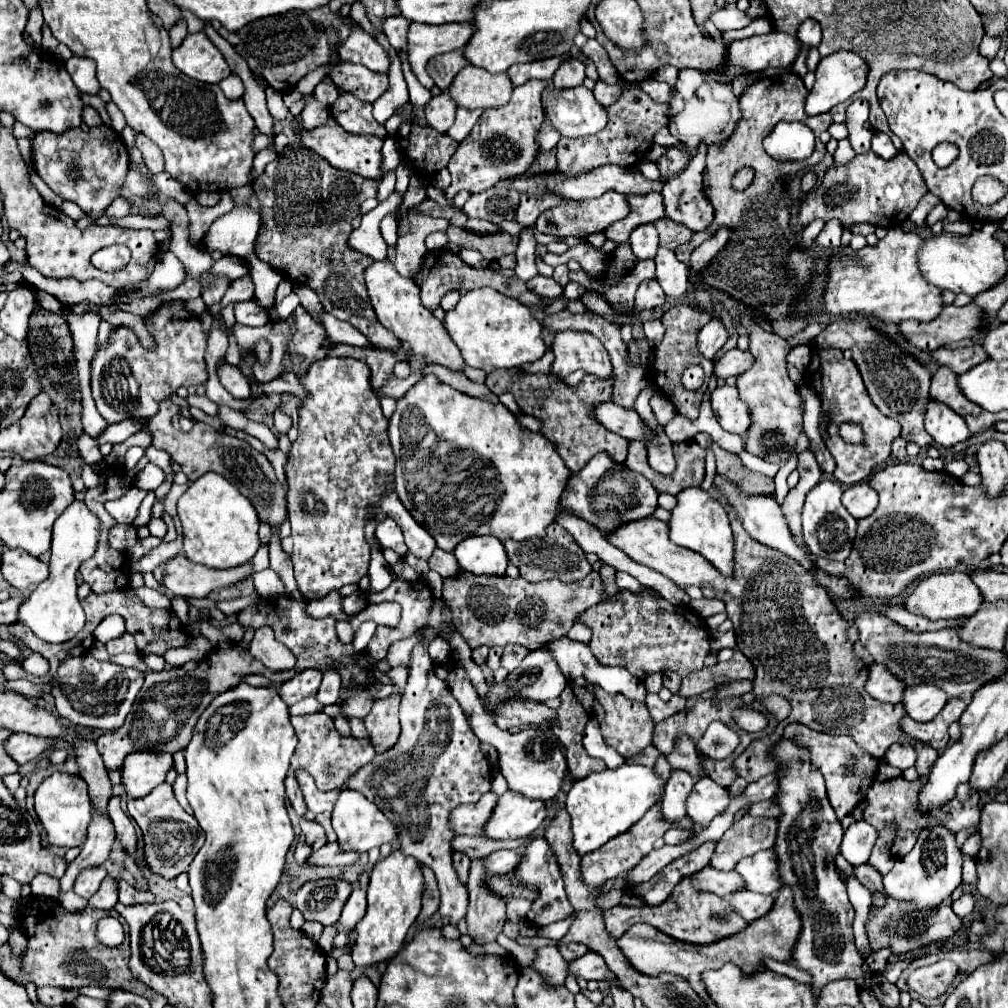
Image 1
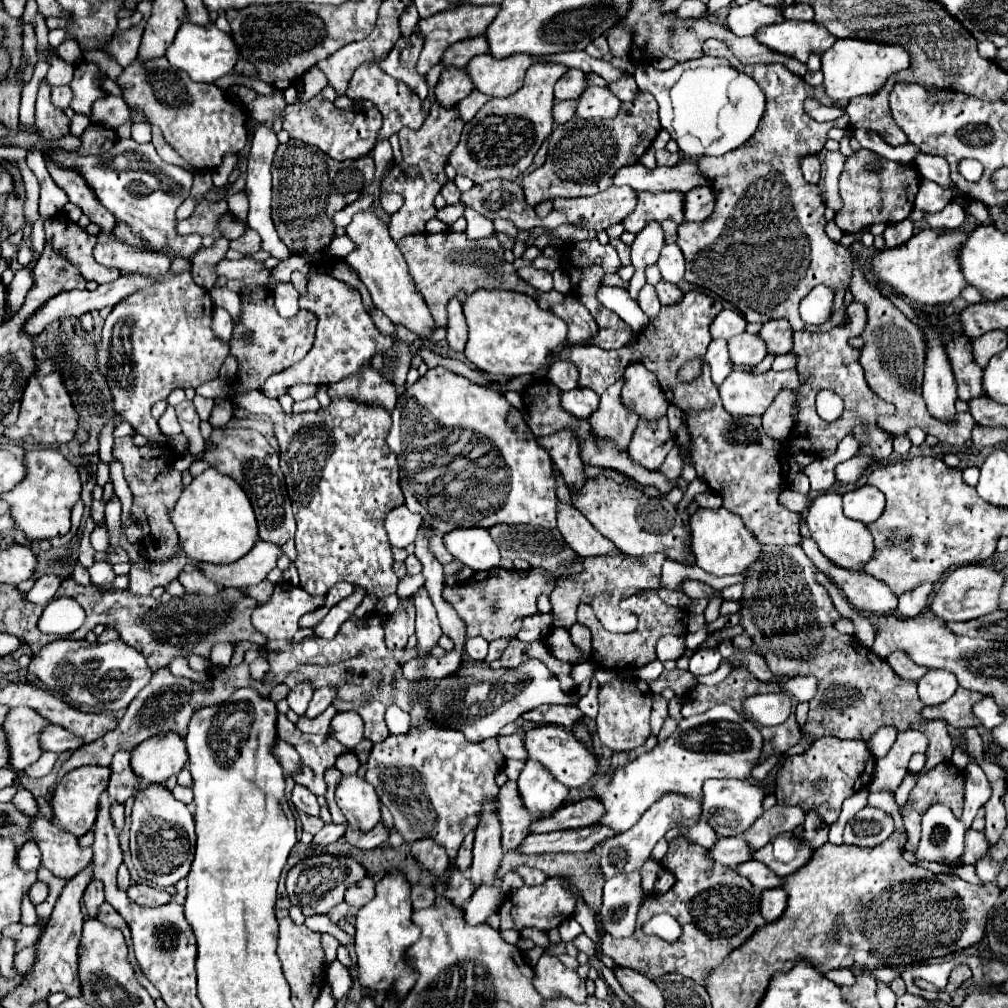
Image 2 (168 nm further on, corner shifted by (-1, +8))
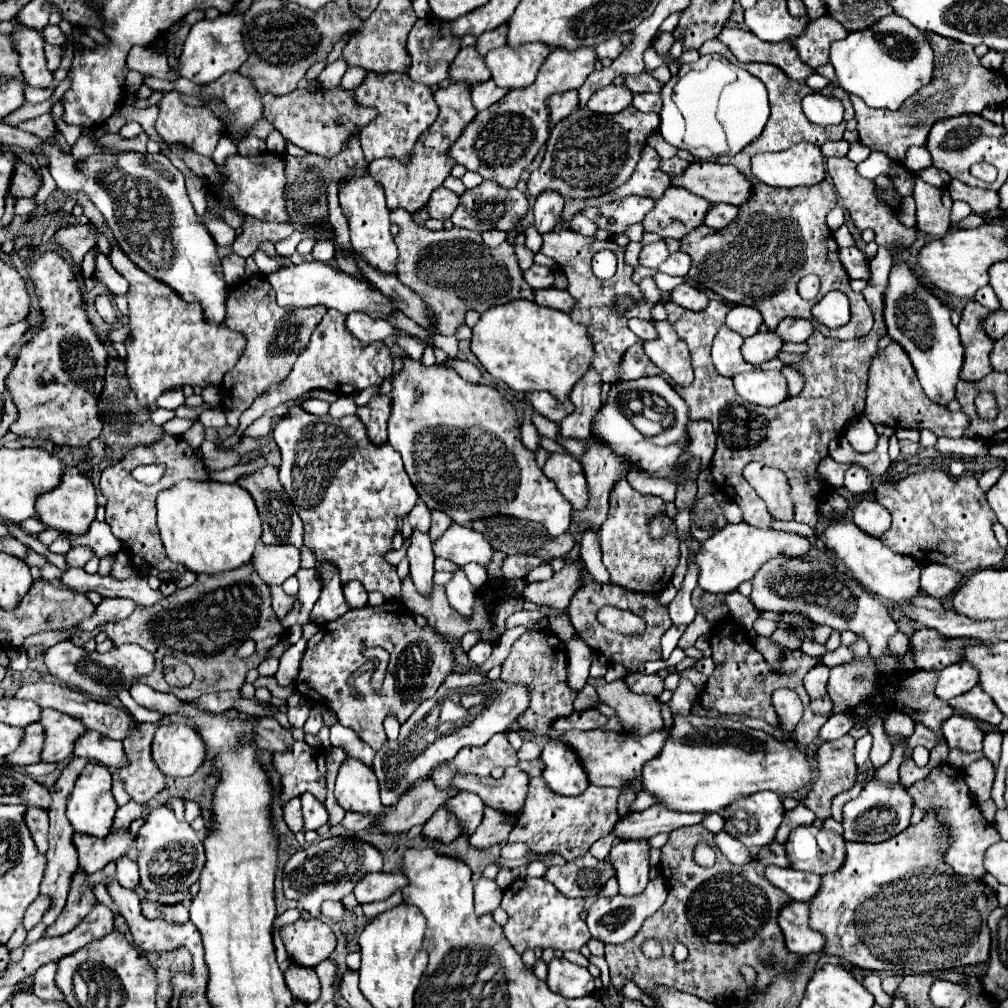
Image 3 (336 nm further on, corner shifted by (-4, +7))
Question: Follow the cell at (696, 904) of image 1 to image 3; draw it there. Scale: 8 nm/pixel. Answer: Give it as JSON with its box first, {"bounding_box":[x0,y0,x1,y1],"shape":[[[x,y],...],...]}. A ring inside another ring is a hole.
{"bounding_box":[605,826,803,1002],"shape":[[[703,826],[677,828],[677,832],[669,834],[667,844],[661,848],[661,864],[659,864],[661,876],[669,884],[667,902],[663,904],[663,908],[659,912],[655,912],[653,916],[649,916],[649,920],[645,920],[641,932],[637,932],[637,936],[633,936],[633,940],[627,940],[625,944],[617,944],[617,946],[605,946],[605,958],[611,968],[611,984],[619,994],[623,994],[625,982],[633,980],[641,988],[641,992],[647,996],[653,996],[655,988],[665,986],[665,988],[673,988],[677,992],[693,994],[707,1002],[711,1002],[717,996],[745,1000],[749,994],[749,984],[745,984],[745,978],[741,976],[741,966],[745,966],[745,964],[755,966],[755,972],[757,972],[755,990],[763,992],[771,984],[773,976],[779,974],[779,966],[773,966],[773,968],[763,966],[761,964],[763,958],[775,956],[777,962],[783,964],[783,968],[787,968],[787,970],[793,970],[795,964],[799,964],[799,960],[803,958],[801,954],[793,954],[785,948],[785,938],[781,936],[781,928],[777,928],[777,912],[785,904],[789,904],[791,898],[785,892],[781,892],[779,888],[773,888],[773,884],[769,884],[769,880],[765,880],[765,876],[759,874],[755,870],[755,866],[733,866],[719,850],[717,850],[717,862],[713,868],[699,866],[693,860],[693,848],[701,840],[713,844],[715,834]],[[647,938],[655,938],[661,942],[661,946],[663,946],[661,958],[651,960],[641,954],[641,944]],[[677,942],[685,944],[689,950],[689,956],[683,962],[677,962],[673,958],[673,948]]]}

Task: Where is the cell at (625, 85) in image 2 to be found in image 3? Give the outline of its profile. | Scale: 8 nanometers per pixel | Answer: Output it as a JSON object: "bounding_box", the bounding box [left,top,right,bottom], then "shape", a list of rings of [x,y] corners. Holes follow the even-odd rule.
{"bounding_box":[633,94,661,112],"shape":[[[635,94],[633,96],[633,106],[641,112],[661,112],[661,98],[657,94]]]}

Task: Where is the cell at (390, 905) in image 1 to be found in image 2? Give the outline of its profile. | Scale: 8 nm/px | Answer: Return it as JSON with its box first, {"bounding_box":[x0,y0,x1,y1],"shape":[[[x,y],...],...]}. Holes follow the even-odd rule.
{"bounding_box":[354,871,420,999],"shape":[[[388,871],[376,883],[376,897],[356,915],[354,947],[358,955],[358,979],[372,991],[392,991],[400,999],[412,989],[416,971],[404,965],[404,951],[418,941],[420,929],[412,923],[410,881],[402,871]]]}

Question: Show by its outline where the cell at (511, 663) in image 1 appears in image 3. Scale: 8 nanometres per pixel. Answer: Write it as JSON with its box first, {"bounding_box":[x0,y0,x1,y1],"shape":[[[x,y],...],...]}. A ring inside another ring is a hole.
{"bounding_box":[501,632,577,734],"shape":[[[527,632],[523,634],[511,648],[509,658],[503,662],[501,680],[509,684],[523,684],[529,688],[529,708],[517,718],[521,730],[531,734],[547,734],[553,720],[561,716],[569,716],[573,712],[573,700],[577,692],[573,692],[565,682],[567,672],[567,654],[565,644],[551,632]]]}

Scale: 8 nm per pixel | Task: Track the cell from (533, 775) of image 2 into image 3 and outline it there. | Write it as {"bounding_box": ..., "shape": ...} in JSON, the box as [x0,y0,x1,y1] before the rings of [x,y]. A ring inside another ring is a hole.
{"bounding_box":[541,740,589,796],"shape":[[[549,740],[541,752],[541,758],[545,762],[543,778],[553,792],[577,796],[589,786],[581,764],[577,764],[577,756],[573,756],[573,748],[565,748],[561,740]]]}

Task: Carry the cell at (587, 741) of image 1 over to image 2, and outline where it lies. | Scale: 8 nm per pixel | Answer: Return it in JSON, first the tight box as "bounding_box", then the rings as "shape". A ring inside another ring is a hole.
{"bounding_box":[578,679,598,719],"shape":[[[592,679],[592,685],[590,685],[590,691],[588,691],[584,697],[580,697],[578,709],[580,709],[588,719],[596,719],[596,715],[598,715],[598,685],[596,685],[594,679]]]}

